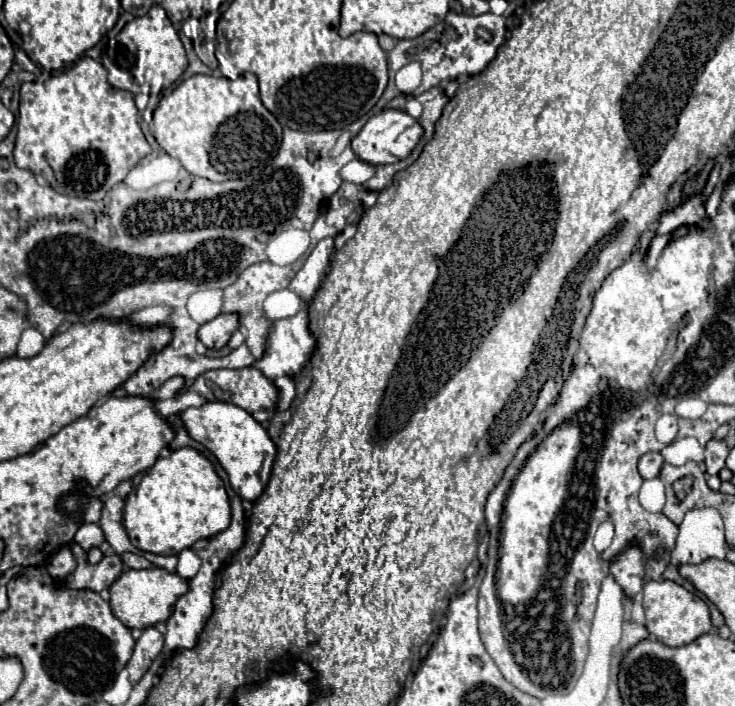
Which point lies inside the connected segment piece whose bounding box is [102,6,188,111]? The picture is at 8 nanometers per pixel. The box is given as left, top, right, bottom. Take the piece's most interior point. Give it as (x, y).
(149, 58)

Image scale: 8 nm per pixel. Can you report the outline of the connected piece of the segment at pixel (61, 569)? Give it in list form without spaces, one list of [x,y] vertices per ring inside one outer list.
[[[60,548],[60,552],[56,552],[48,564],[48,572],[58,580],[64,580],[68,574],[74,572],[74,568],[76,568],[76,562],[70,548]]]

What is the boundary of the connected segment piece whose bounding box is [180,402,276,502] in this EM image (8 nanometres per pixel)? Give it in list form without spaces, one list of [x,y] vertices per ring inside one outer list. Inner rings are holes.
[[[206,402],[202,406],[186,408],[180,412],[180,420],[190,438],[206,446],[226,470],[232,490],[244,498],[254,502],[260,492],[264,492],[264,484],[268,482],[272,460],[276,454],[276,446],[266,434],[266,430],[242,408],[230,402]]]

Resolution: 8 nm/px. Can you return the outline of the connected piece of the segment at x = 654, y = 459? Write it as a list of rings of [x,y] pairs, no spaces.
[[[648,452],[638,462],[638,472],[642,478],[656,478],[660,474],[660,468],[664,464],[664,458],[658,452]]]

